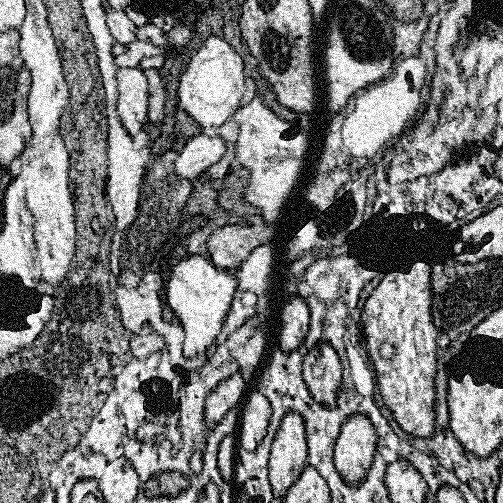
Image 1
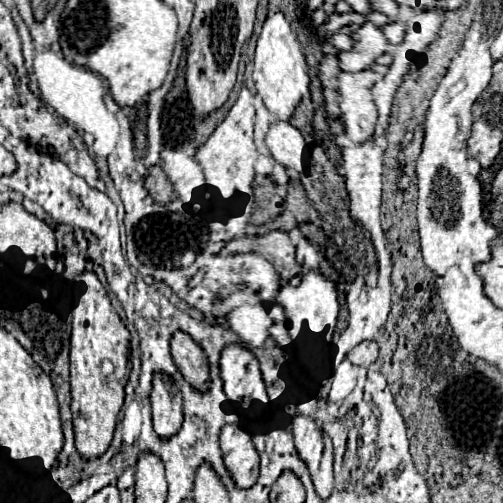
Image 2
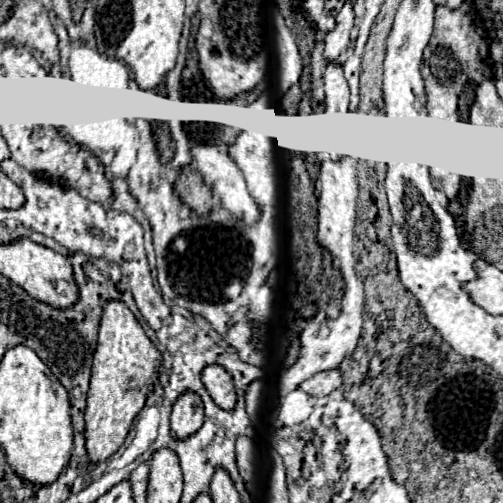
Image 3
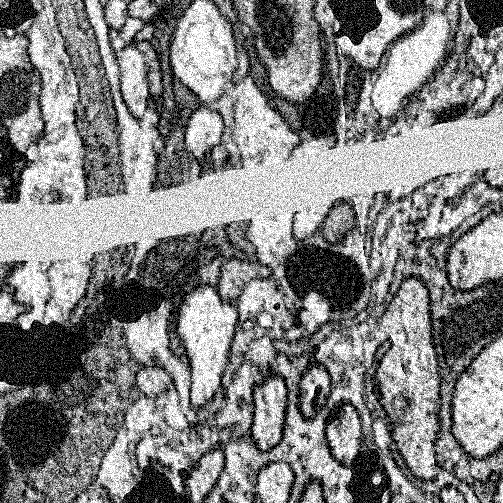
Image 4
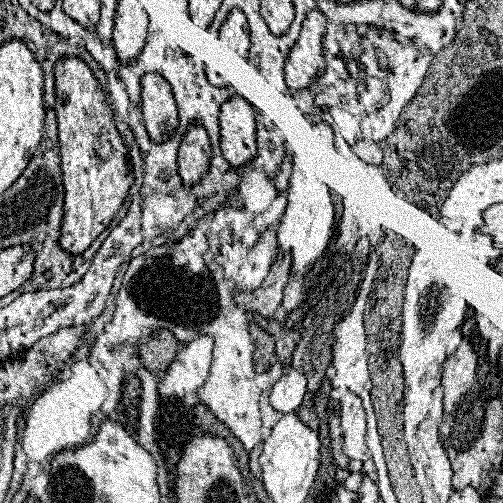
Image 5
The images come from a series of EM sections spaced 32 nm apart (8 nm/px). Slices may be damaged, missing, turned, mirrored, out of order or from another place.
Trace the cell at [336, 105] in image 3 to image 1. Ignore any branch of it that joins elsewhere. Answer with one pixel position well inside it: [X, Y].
[133, 103]

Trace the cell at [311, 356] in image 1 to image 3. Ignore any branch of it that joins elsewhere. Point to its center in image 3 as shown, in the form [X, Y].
[185, 418]

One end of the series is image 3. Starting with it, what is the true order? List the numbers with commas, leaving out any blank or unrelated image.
3, 2, 5, 4, 1

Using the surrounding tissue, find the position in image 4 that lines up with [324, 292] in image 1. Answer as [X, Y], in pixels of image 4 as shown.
[341, 354]

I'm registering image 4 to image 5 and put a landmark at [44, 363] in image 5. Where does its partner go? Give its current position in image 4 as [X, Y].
[420, 112]

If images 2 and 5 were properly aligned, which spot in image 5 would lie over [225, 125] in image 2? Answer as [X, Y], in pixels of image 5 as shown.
[227, 417]

